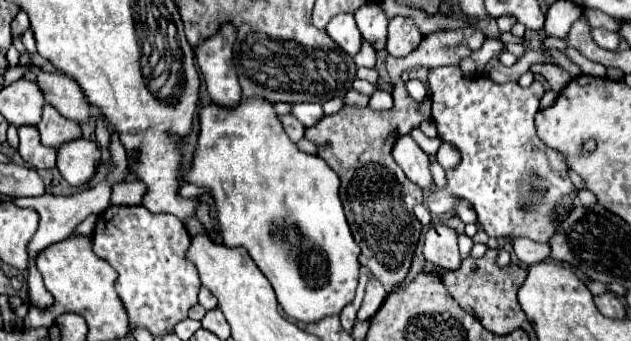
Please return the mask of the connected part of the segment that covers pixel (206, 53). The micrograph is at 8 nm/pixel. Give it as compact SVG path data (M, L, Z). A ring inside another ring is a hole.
M224 25L220 35L214 35L202 47L196 49L198 67L204 75L210 99L218 107L236 107L242 99L238 75L232 61L232 43L236 31L232 25Z

